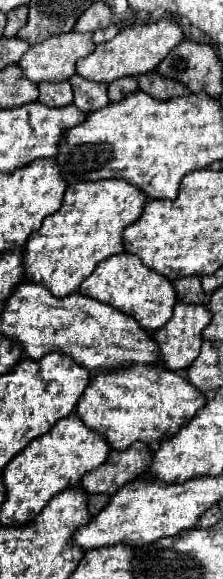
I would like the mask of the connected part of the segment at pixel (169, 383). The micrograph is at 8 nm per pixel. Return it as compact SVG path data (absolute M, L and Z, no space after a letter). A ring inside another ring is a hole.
M133 364L111 372L97 372L77 404L77 414L91 430L103 434L111 448L125 450L137 440L157 444L167 436L175 436L205 404L207 396L175 372L163 366Z

